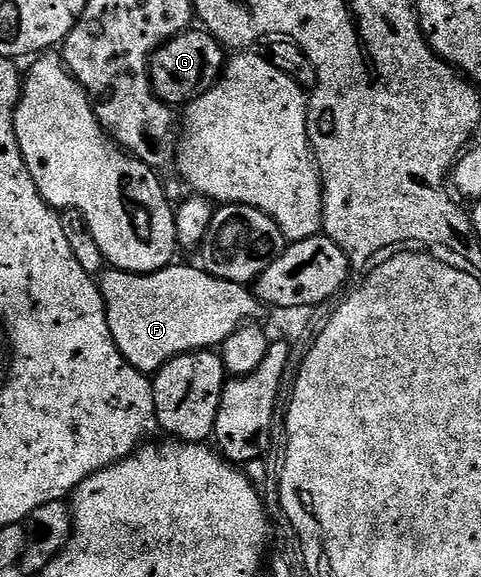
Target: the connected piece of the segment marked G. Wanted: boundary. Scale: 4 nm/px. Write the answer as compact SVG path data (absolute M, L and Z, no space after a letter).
M202 28L183 30L175 38L169 38L150 57L150 84L155 95L171 108L182 108L193 102L201 94L208 92L208 88L212 88L222 75L224 62L223 59L218 59L222 53L222 43Z

